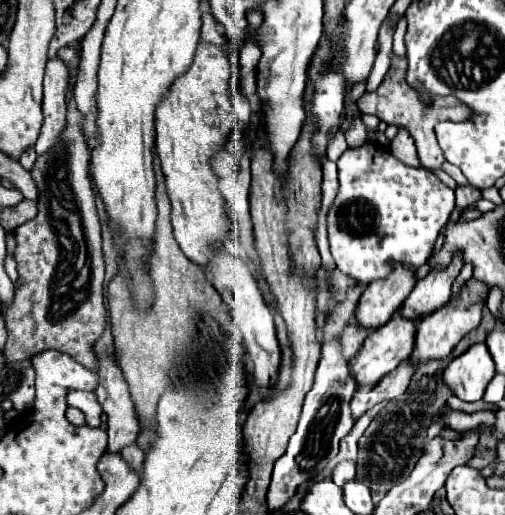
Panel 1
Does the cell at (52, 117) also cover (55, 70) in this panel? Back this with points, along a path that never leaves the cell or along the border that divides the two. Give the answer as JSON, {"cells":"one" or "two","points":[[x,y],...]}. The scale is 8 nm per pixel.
{"cells":"one","points":[[50,94]]}

